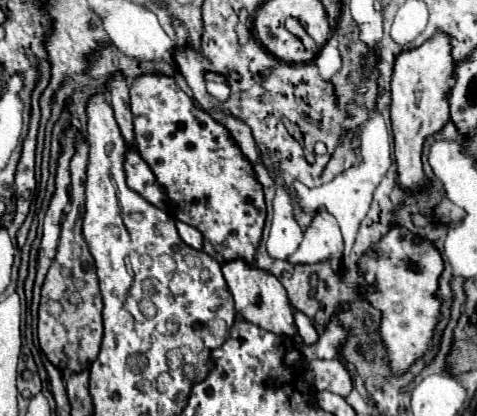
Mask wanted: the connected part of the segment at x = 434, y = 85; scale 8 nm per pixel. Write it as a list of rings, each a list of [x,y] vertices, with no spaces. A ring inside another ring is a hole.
[[[444,32],[434,34],[422,46],[402,50],[394,58],[392,70],[392,132],[394,132],[394,156],[398,164],[398,184],[404,190],[420,190],[426,182],[422,170],[422,146],[426,136],[440,132],[440,128],[450,120],[448,96],[456,82],[454,76],[456,62],[452,58],[452,38]]]

